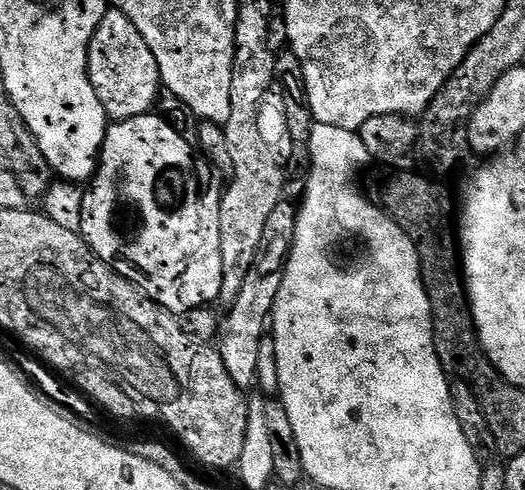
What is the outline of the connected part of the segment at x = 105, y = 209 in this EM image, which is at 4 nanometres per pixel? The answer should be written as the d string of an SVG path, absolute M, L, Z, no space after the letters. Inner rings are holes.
M157 114L136 116L130 120L118 120L110 123L105 130L105 141L101 147L101 159L82 202L82 226L79 234L89 243L89 249L103 262L110 264L120 276L127 278L134 286L147 293L155 303L174 314L184 314L196 308L212 305L214 303L212 300L220 292L223 292L225 283L223 258L221 257L221 235L219 234L219 214L221 210L215 203L214 197L212 200L205 193L204 186L201 185L201 172L197 169L197 160L193 157L193 150L195 152L194 145L189 145L167 121L160 120Z

